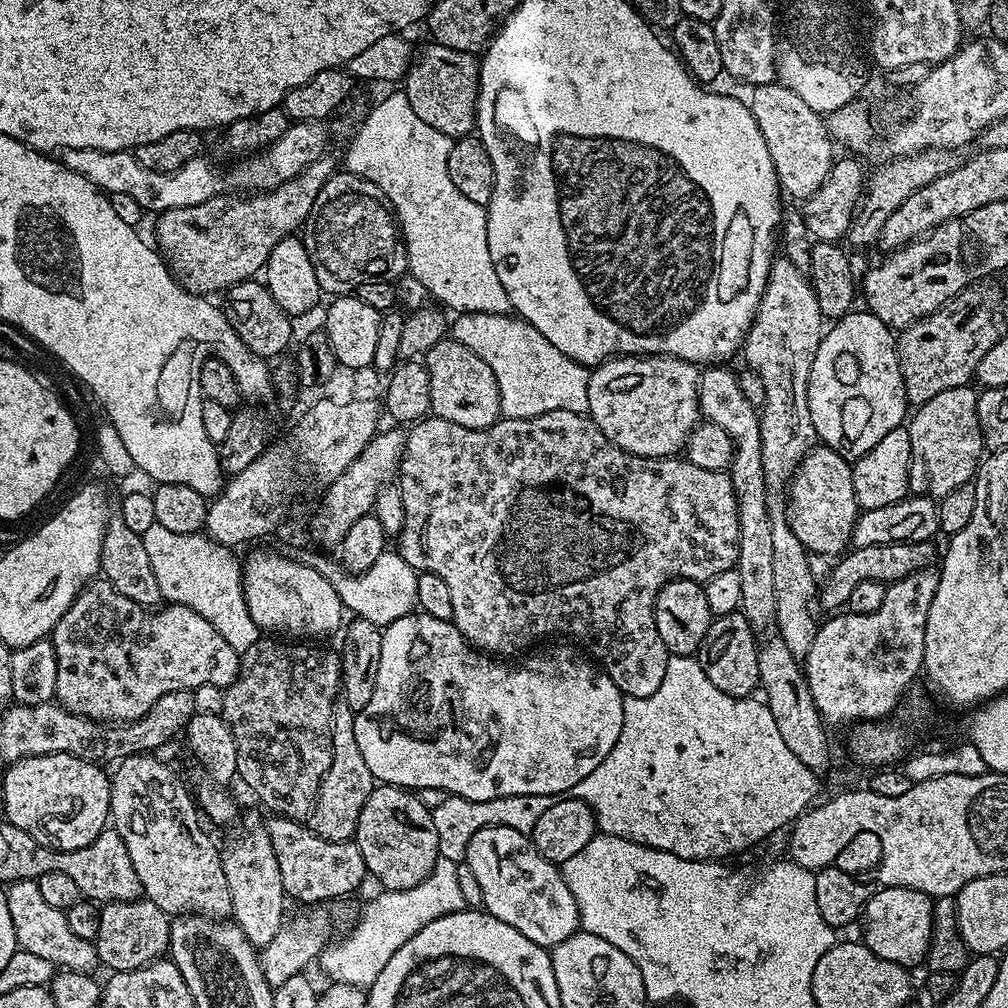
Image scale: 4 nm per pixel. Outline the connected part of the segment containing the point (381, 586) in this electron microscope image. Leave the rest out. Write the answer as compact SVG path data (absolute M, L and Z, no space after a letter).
M386 550L382 554L378 554L374 566L370 566L368 570L354 572L351 574L343 574L344 576L335 577L336 593L345 609L353 617L365 620L366 622L374 622L380 629L385 629L388 625L398 622L398 618L403 616L411 616L417 611L418 605L418 573L416 569L410 566L410 562L406 562L406 558L400 556L399 551Z

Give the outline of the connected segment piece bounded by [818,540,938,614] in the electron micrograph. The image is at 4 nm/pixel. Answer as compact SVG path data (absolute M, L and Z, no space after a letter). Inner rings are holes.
M923 540L917 544L883 544L882 546L864 546L862 548L852 548L845 551L831 565L831 572L827 579L823 581L822 587L818 592L818 604L825 608L825 613L832 614L837 610L843 609L848 603L850 593L854 590L854 586L858 586L864 580L873 580L874 582L882 582L883 584L893 584L895 580L901 580L906 574L914 574L918 570L929 567L937 559L938 548L936 552L935 543Z

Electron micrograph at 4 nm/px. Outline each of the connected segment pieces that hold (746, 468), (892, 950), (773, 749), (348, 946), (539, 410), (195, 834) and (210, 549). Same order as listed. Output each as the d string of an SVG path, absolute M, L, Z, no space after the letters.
M708 366L700 374L700 415L707 423L726 430L732 439L730 475L738 502L738 558L735 569L742 586L739 611L744 613L753 632L764 634L776 623L778 598L774 598L774 538L770 535L770 498L762 470L760 414L757 405L742 394L740 377L735 371L732 373L728 366Z
M881 887L879 891L869 895L862 913L863 944L874 950L878 958L886 958L886 962L900 964L903 968L912 970L915 964L923 965L932 937L933 897L909 888Z
M695 655L690 656L668 656L666 662L666 674L662 677L662 686L654 690L646 698L627 697L624 702L624 713L622 714L622 734L618 734L618 742L614 742L614 750L574 786L571 795L577 800L586 802L590 810L596 815L596 827L605 836L617 836L626 838L630 842L638 842L642 846L650 846L654 850L662 850L670 854L678 854L678 858L687 860L707 860L709 862L720 862L725 858L732 858L735 852L744 852L755 844L763 842L767 836L775 834L779 828L787 829L802 813L813 807L816 795L820 792L821 777L798 758L798 754L792 753L778 731L774 723L774 714L770 714L767 704L763 699L752 696L731 696L722 694L710 678L706 678L706 670L702 670L699 659Z
M437 856L430 874L418 882L418 886L410 886L410 890L377 891L377 896L365 906L356 920L356 925L348 932L345 940L337 944L329 943L318 957L318 965L329 977L329 981L338 984L358 986L365 990L382 974L382 966L422 930L422 926L430 926L434 918L442 918L446 914L465 911L462 890L458 890L456 877L457 861Z
M462 312L450 324L451 339L462 342L490 370L494 372L494 382L498 384L498 398L500 399L501 417L513 420L514 418L534 418L538 414L550 414L550 410L570 410L571 412L587 413L590 402L590 375L589 369L576 360L572 360L554 342L542 338L534 326L521 320L515 314L482 314L481 312Z
M145 754L142 756L125 756L123 760L115 765L116 773L111 773L112 789L110 790L110 824L115 832L120 835L122 842L126 846L126 850L130 854L130 862L134 862L134 870L138 874L138 882L142 889L143 895L150 902L154 902L154 906L158 906L164 912L169 914L195 914L198 916L210 916L213 918L224 918L231 913L232 903L230 902L230 882L226 882L226 874L222 870L222 862L220 861L222 852L210 837L204 833L204 828L200 825L202 821L201 813L198 811L198 805L194 799L190 788L180 781L180 776L168 764L160 761L161 757L156 754Z
M158 523L142 535L154 578L158 578L158 590L168 604L181 604L194 610L194 614L202 614L202 618L241 654L261 639L261 628L250 618L250 610L246 610L241 561L236 561L232 553L235 551L229 545L219 544L207 534L174 534L174 530L166 530L166 526Z

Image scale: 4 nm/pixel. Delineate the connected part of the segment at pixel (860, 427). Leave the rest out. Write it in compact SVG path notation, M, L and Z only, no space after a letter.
M867 310L847 312L820 337L818 354L814 354L814 366L810 366L810 422L814 422L819 443L844 456L849 462L855 462L874 450L874 446L878 446L878 442L882 442L890 430L901 427L909 415L910 405L896 349L897 339L897 333L888 328L882 318Z

